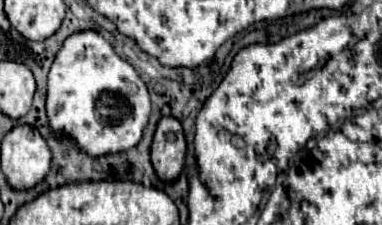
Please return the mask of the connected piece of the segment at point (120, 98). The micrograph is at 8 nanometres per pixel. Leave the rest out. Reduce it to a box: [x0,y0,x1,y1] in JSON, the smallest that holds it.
[47,30,151,158]

